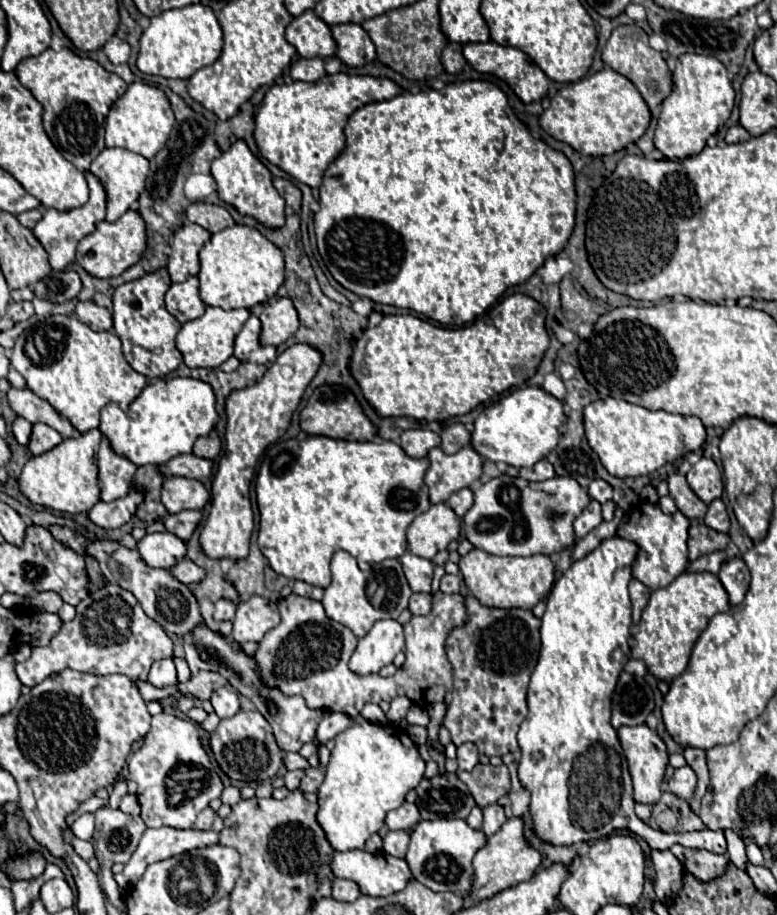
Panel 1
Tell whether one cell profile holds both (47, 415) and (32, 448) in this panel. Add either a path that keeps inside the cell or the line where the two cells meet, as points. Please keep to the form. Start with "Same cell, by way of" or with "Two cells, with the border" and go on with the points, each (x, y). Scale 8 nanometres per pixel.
Two cells, with the border (32, 425), (38, 423), (47, 424), (47, 426), (57, 430), (64, 439)

